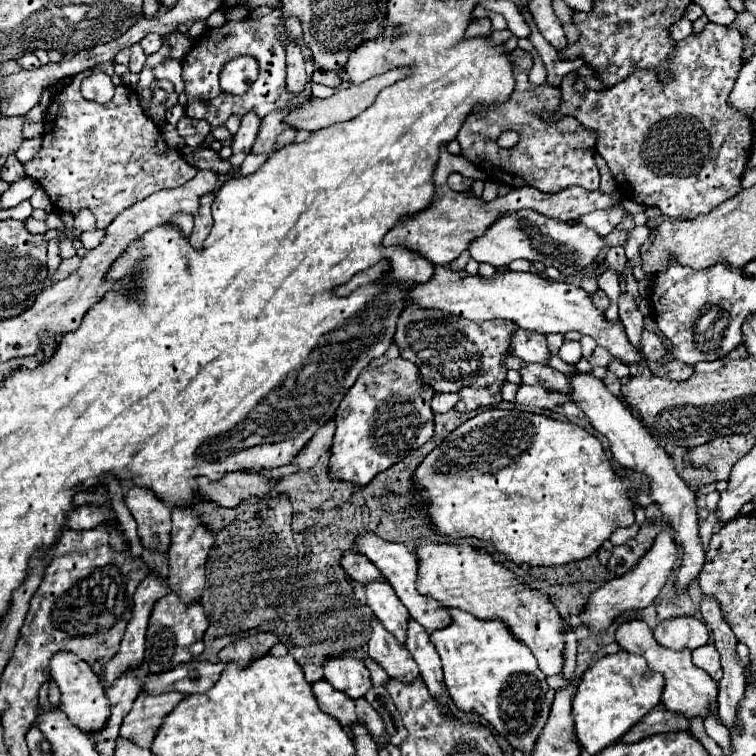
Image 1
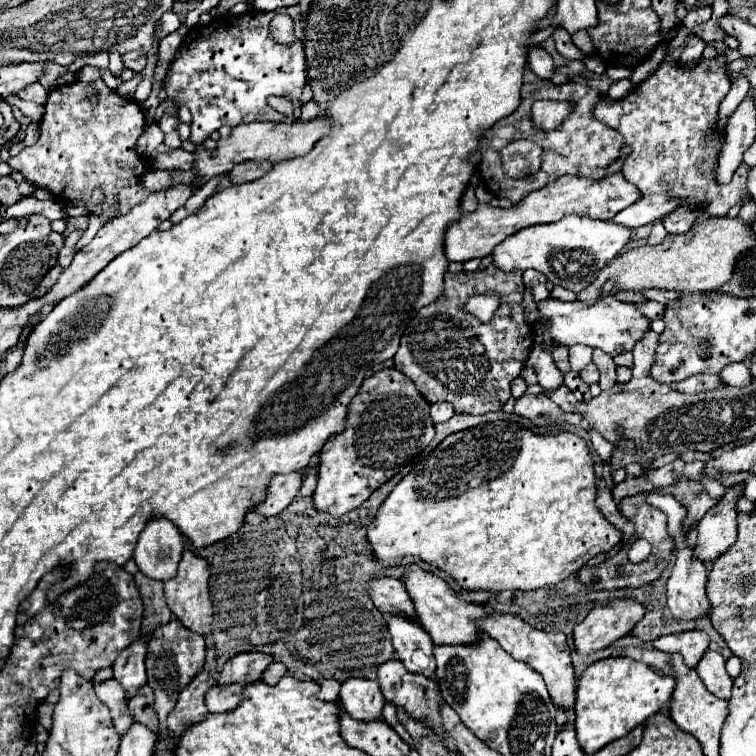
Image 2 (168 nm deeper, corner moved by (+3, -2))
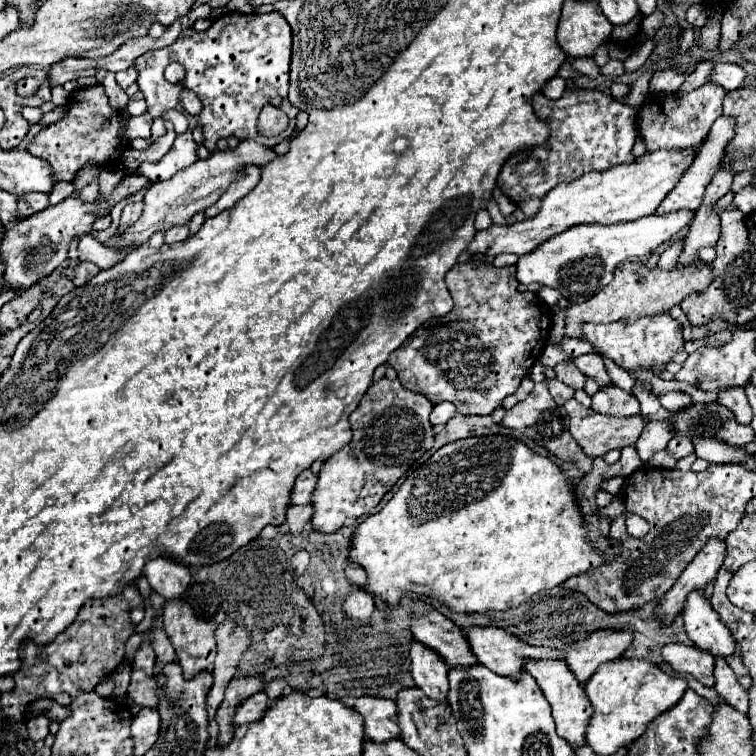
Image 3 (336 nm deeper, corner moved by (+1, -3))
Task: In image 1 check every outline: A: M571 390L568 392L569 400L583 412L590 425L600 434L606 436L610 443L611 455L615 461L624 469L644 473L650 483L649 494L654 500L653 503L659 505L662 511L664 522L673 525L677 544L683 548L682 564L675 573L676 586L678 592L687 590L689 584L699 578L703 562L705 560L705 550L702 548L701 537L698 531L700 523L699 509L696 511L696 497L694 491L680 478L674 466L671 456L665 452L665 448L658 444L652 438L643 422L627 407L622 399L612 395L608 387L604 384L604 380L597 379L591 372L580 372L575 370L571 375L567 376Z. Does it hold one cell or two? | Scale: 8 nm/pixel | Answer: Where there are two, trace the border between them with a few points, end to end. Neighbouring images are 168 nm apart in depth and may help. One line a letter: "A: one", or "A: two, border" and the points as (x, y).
A: one

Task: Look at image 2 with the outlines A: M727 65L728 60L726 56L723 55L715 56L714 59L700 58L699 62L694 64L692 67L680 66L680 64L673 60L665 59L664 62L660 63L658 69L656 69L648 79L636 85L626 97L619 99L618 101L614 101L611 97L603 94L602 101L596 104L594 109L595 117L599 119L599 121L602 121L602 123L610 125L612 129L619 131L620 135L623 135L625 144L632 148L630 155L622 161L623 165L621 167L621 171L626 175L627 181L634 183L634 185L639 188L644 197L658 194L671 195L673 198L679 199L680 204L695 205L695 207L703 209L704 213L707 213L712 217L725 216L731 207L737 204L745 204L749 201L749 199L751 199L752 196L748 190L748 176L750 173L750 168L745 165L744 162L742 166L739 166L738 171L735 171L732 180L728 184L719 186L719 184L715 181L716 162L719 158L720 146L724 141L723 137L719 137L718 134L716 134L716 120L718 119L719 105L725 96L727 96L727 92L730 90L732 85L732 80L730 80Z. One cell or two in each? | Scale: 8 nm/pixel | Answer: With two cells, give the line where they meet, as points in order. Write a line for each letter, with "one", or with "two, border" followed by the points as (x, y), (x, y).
A: one

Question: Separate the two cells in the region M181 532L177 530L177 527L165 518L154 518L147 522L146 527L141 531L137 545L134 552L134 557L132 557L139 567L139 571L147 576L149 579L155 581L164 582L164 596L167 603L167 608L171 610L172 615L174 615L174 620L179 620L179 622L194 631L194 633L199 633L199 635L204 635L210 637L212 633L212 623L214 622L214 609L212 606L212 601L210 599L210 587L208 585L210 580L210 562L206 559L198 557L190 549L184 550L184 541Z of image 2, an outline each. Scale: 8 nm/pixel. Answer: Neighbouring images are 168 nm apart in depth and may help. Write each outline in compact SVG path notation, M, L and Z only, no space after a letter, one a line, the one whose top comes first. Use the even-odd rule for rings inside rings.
M168 519L149 520L139 535L132 557L139 567L138 572L160 582L176 578L184 553L183 536Z
M190 549L184 550L178 565L176 578L164 582L166 606L171 610L172 615L174 615L174 620L179 620L186 629L190 629L190 631L208 638L210 633L212 633L212 623L214 622L214 609L208 585L210 580L209 567L210 562L207 562L206 559L198 557Z

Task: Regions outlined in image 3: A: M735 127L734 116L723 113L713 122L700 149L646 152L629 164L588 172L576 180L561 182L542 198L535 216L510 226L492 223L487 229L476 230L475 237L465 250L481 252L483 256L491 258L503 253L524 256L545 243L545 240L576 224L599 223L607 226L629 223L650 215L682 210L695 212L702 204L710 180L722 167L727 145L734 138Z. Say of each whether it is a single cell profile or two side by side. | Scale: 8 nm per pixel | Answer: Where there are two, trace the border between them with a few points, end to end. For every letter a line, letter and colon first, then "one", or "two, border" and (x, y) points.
A: two, border (698, 149), (688, 167), (659, 202), (652, 214)

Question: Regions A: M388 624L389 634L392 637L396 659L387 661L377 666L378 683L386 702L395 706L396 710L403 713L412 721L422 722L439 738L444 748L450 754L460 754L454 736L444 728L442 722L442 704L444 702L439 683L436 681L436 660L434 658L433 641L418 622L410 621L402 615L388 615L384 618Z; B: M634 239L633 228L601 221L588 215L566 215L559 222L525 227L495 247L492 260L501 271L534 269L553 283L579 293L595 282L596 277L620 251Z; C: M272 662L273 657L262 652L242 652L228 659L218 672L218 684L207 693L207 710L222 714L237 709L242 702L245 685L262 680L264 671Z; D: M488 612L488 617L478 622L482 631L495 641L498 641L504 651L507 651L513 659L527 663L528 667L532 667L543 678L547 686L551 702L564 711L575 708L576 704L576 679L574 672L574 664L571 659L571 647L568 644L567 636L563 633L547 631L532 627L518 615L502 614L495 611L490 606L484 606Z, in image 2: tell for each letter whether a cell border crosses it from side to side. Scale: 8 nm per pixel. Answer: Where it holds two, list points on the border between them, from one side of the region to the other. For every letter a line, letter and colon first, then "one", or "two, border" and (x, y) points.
A: two, border (397, 657), (412, 673), (435, 678)
B: one
C: two, border (218, 684), (222, 687), (232, 682), (238, 682), (244, 686)
D: one

